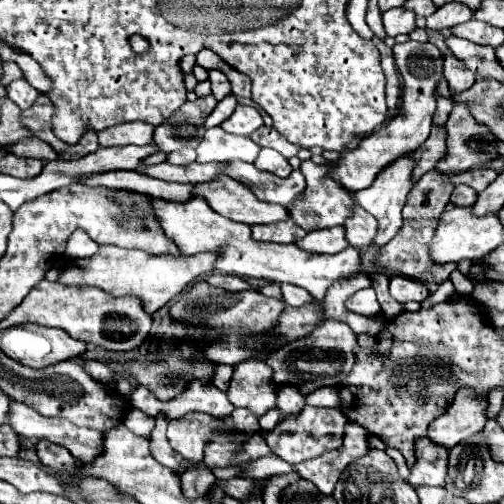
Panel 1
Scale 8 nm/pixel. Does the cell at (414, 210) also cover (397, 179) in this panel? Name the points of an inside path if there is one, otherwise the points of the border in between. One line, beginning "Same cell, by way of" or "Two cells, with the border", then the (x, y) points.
Two cells, with the border (379, 249), (389, 243), (401, 230), (403, 224), (402, 210), (409, 191), (414, 187), (414, 182)

